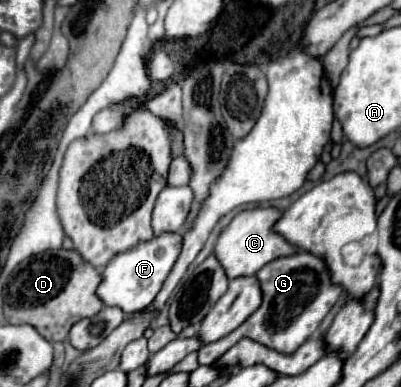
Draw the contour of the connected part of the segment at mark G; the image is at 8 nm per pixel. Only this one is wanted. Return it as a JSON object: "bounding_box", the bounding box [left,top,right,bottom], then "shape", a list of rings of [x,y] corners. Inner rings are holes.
{"bounding_box":[199,250,343,364],"shape":[[[299,250],[293,256],[283,256],[265,264],[257,272],[257,278],[263,286],[261,308],[231,334],[219,338],[217,342],[203,344],[199,348],[199,364],[213,364],[217,358],[221,358],[221,354],[225,354],[225,350],[229,350],[229,346],[237,344],[241,338],[251,338],[273,350],[293,354],[309,336],[313,336],[323,318],[329,314],[329,310],[337,304],[339,296],[343,294],[343,286],[333,284],[325,260],[303,250]]]}

